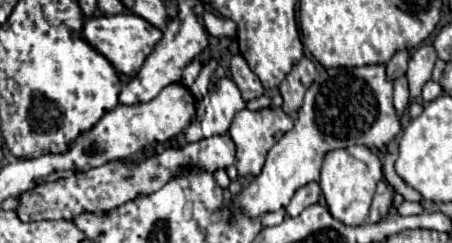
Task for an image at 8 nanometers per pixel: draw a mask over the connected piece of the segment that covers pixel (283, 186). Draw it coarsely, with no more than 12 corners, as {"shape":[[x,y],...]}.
{"shape":[[384,66],[322,68],[260,176],[222,210],[260,218],[322,156],[400,132]]}

